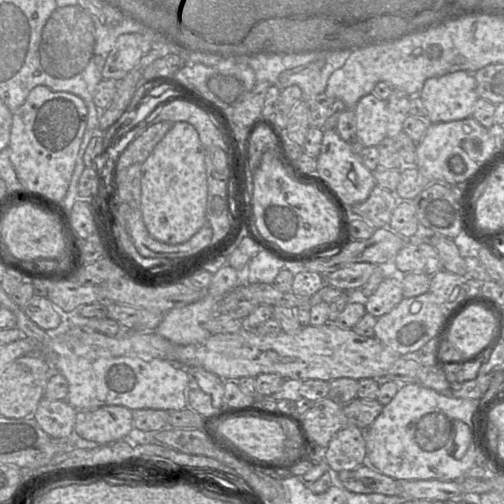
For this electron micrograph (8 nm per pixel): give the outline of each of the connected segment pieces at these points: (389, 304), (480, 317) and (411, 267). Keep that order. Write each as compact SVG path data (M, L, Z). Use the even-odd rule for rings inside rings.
M386 277L367 298L365 309L378 318L392 310L403 298L401 281L395 277Z
M472 305L447 326L438 361L464 360L479 351L489 340L495 326L493 315L480 305Z
M407 242L394 258L403 273L424 273L430 276L443 269L442 260L430 242Z

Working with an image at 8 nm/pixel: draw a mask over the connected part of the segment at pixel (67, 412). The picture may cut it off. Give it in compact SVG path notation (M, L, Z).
M42 398L33 415L39 426L54 438L74 434L77 411L66 400Z

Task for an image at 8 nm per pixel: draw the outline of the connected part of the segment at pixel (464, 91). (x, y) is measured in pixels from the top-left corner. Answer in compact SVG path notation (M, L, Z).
M457 71L428 78L419 96L427 110L428 123L450 122L471 117L478 99L475 76L467 71Z

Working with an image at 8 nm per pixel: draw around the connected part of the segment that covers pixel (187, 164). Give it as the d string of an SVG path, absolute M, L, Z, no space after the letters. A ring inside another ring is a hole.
M187 122L174 123L142 165L141 211L145 227L152 238L166 244L188 241L206 223L208 183L204 147L196 129Z

